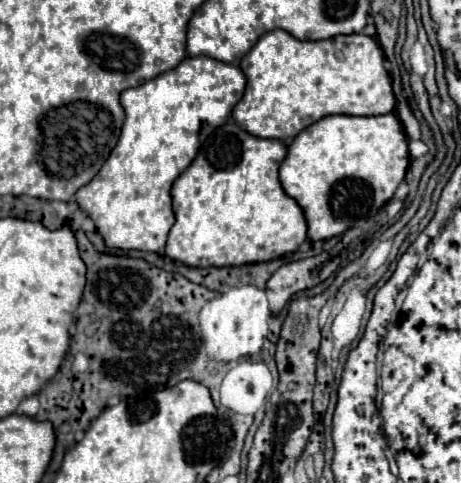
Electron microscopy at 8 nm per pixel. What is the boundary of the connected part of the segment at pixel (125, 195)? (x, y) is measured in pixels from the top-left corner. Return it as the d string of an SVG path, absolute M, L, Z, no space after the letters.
M186 56L176 68L144 82L142 86L122 92L120 102L126 110L126 120L120 140L94 180L76 192L76 202L94 220L108 248L164 252L168 232L174 224L170 188L174 180L192 164L200 144L230 118L232 108L240 102L240 96L244 96L244 88L246 76L236 64L226 64L208 56Z

